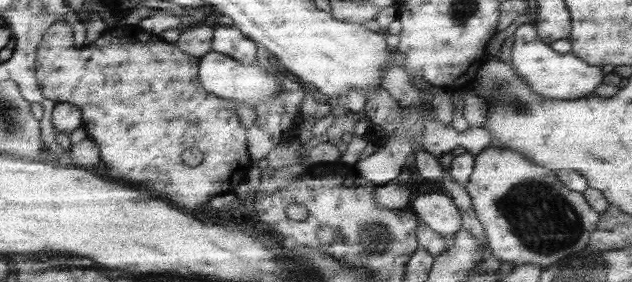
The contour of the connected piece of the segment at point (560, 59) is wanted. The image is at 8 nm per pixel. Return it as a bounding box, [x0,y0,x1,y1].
[511,23,605,101]

